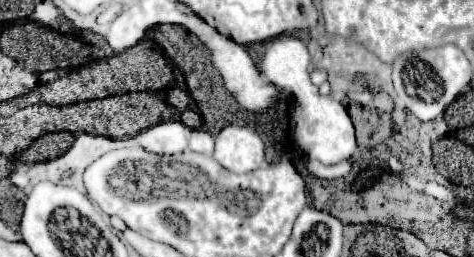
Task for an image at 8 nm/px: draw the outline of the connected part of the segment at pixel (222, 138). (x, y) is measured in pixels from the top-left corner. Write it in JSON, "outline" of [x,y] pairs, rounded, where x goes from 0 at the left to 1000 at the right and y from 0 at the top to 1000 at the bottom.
{"outline":[[[479,486],[454,533],[454,619],[492,673],[525,673],[559,634],[559,556],[530,494]]]}

